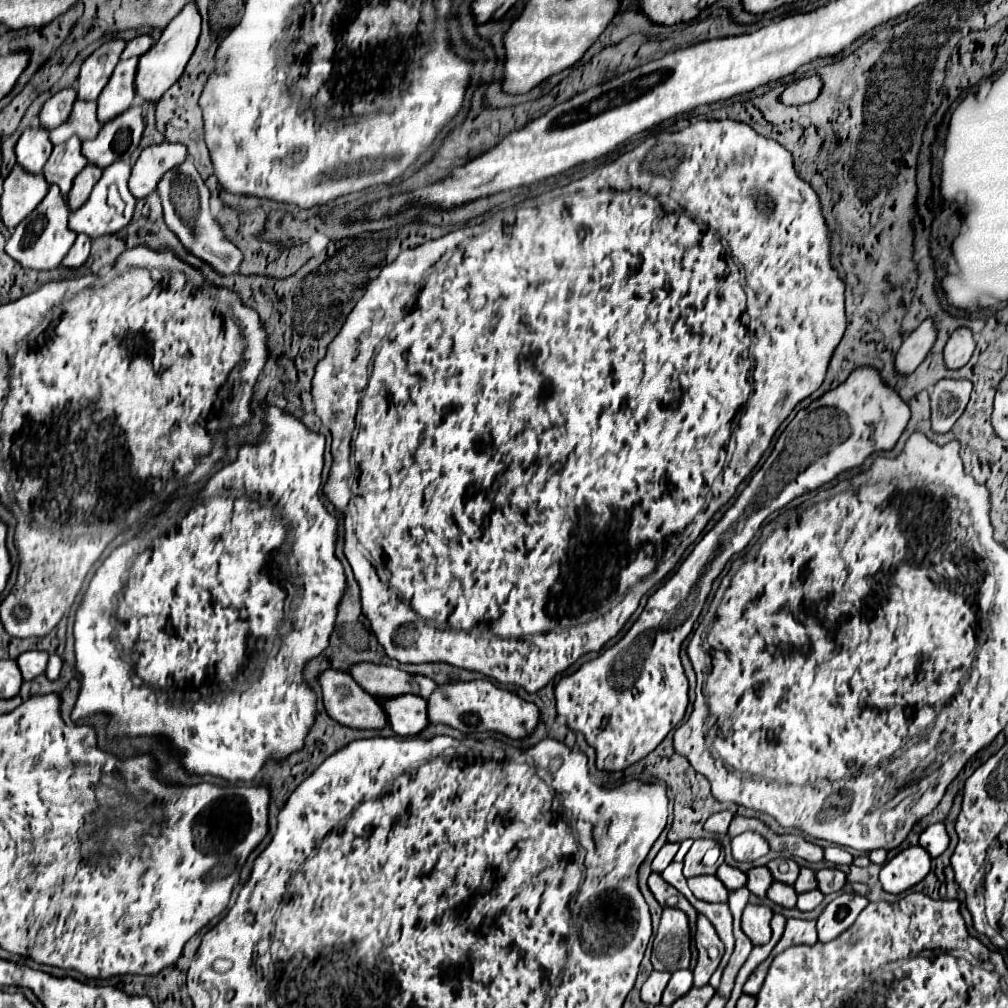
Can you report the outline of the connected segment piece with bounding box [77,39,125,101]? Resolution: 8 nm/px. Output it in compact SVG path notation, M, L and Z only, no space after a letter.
M111 39L111 41L103 43L91 57L85 59L79 81L77 81L79 99L97 101L97 97L103 91L103 87L107 85L123 49L125 49L123 39Z

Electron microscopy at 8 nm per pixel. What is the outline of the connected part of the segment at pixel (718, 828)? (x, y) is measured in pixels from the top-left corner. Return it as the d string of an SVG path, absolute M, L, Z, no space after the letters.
M721 811L721 813L711 815L703 827L705 827L705 831L711 831L711 833L727 833L731 819L733 819L731 811Z

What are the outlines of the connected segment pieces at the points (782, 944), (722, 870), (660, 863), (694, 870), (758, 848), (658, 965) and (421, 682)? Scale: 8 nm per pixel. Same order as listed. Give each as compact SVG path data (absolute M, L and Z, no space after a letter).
M789 919L783 931L783 937L779 941L779 945L775 945L775 953L771 953L771 957L779 955L781 951L785 951L791 945L801 945L801 943L817 943L817 929L815 929L815 921L803 921L803 919Z
M723 863L719 869L717 869L717 877L723 881L723 885L729 889L729 891L735 891L735 889L741 889L745 883L747 883L747 875L727 863Z
M667 843L667 845L657 853L657 857L653 859L653 863L651 863L651 865L653 865L653 871L663 873L663 869L673 861L677 849L679 849L679 843Z
M697 839L693 843L693 847L689 849L689 853L685 855L685 861L683 861L683 875L685 877L695 877L695 875L713 875L715 869L723 863L723 859L719 859L713 867L705 867L703 865L703 855L707 849L715 847L717 843L713 839Z
M747 831L731 839L731 849L735 861L755 861L769 853L769 843L759 833Z
M665 907L651 949L653 969L675 973L679 969L687 969L689 959L691 959L691 951L689 951L687 915L679 909Z
M359 663L351 667L351 677L373 697L377 699L393 699L399 695L419 695L429 699L435 691L435 683L429 677L409 675L395 667L373 665L373 663Z

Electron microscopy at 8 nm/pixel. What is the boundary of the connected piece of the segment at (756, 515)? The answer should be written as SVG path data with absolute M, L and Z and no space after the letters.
M873 367L855 369L849 379L837 389L825 393L821 399L811 403L809 409L797 413L787 429L777 439L771 455L761 465L761 469L751 477L749 485L741 491L737 501L727 509L723 519L693 547L689 557L679 565L675 575L667 579L647 601L643 613L633 623L633 627L625 633L625 637L607 649L601 657L587 661L573 675L563 677L555 687L557 715L565 719L567 727L583 733L585 741L597 751L597 769L601 771L623 771L625 767L637 763L645 755L649 755L665 735L683 719L685 709L689 705L687 697L687 677L683 673L683 665L679 659L679 649L685 637L693 631L697 617L705 605L705 599L711 591L713 581L725 569L733 555L741 553L753 535L759 531L763 521L789 505L795 497L801 497L809 491L819 489L821 485L833 481L839 473L857 469L863 461L877 451L891 451L905 431L909 423L909 405L883 381L879 381L879 373Z

